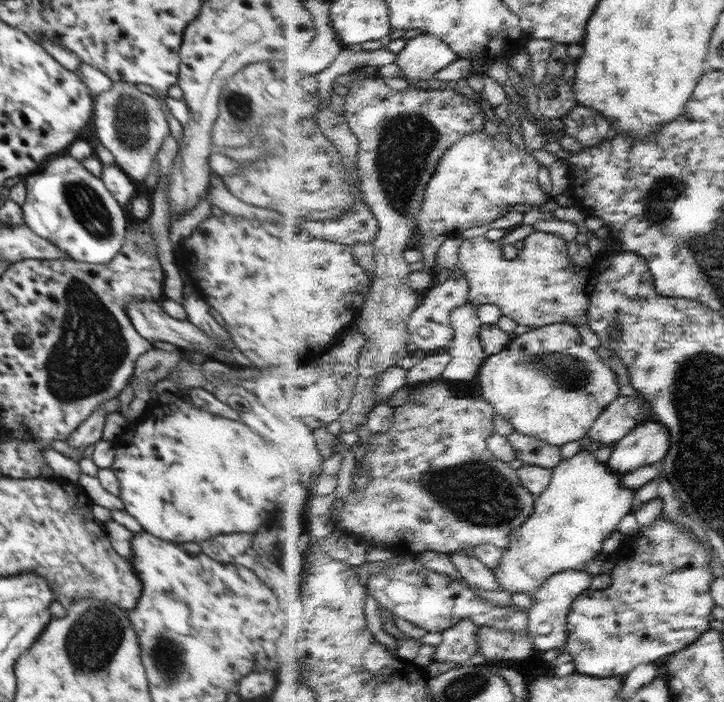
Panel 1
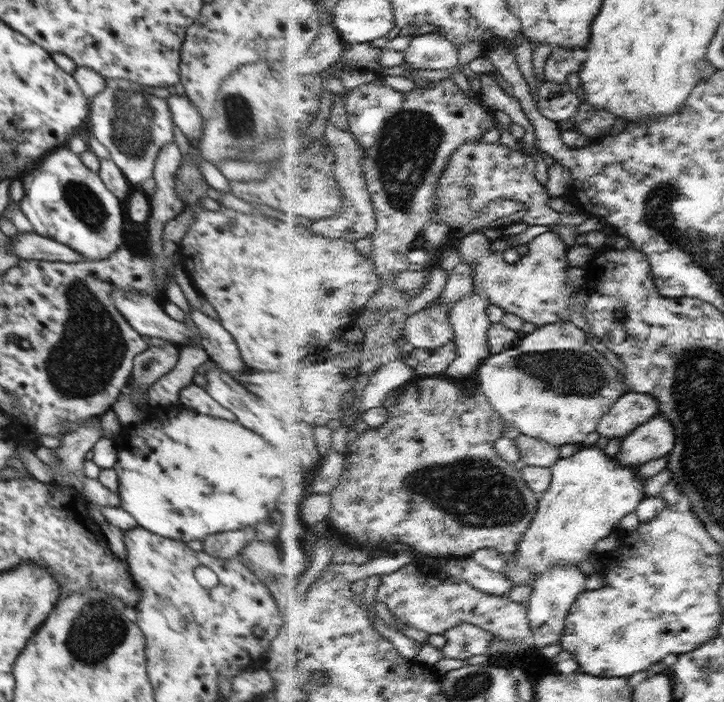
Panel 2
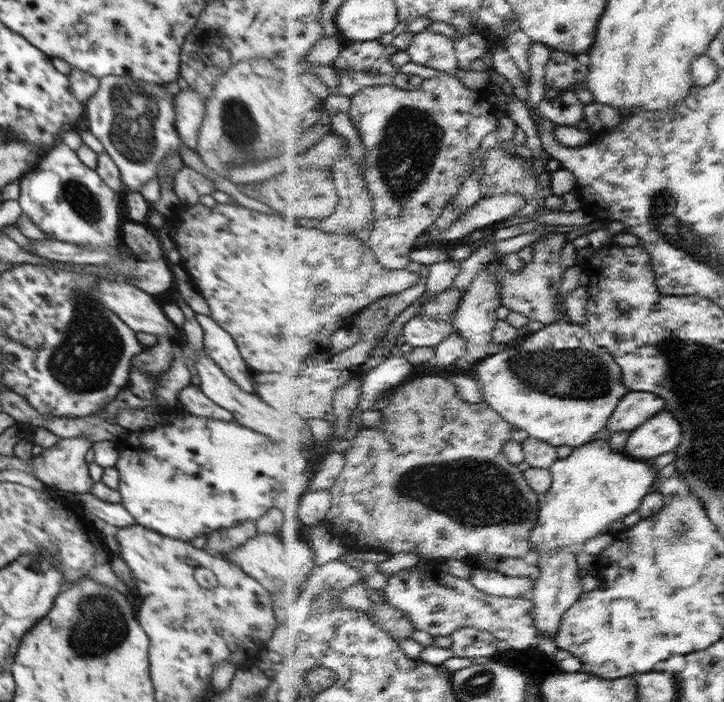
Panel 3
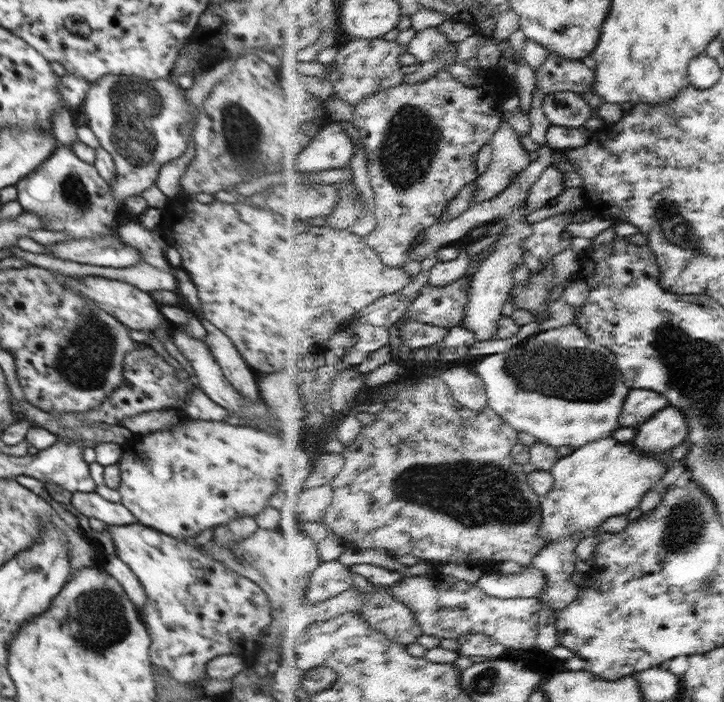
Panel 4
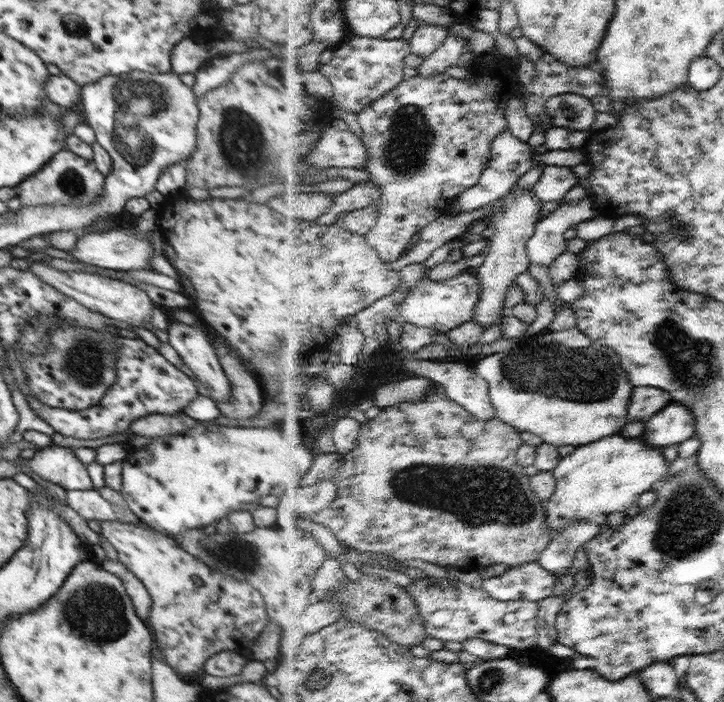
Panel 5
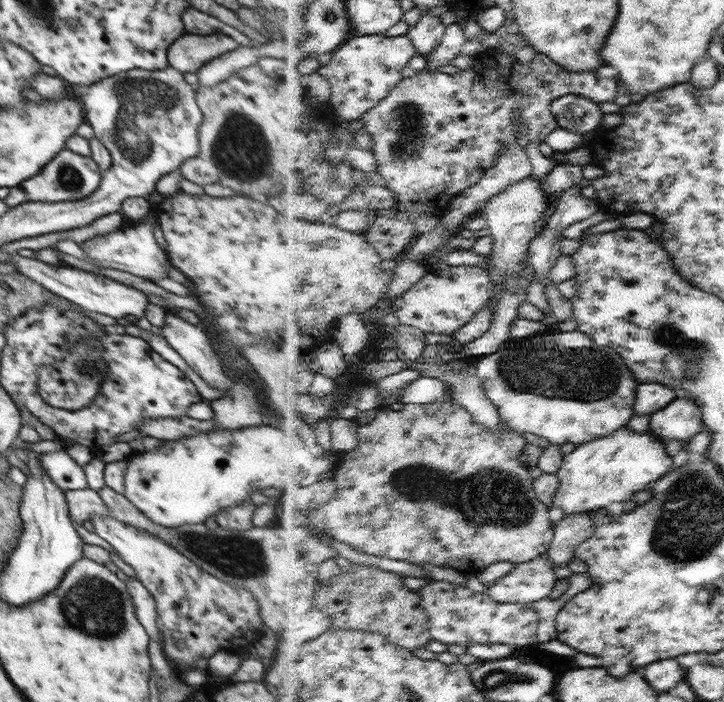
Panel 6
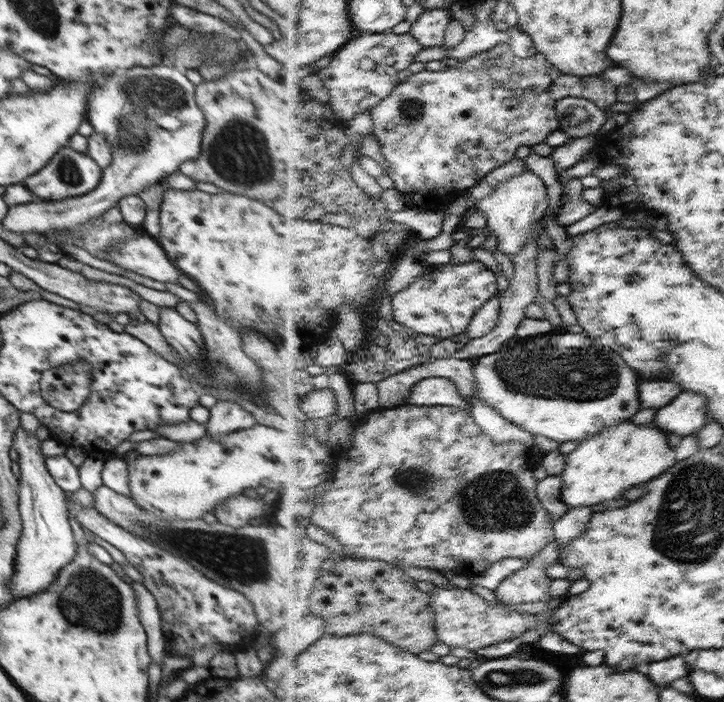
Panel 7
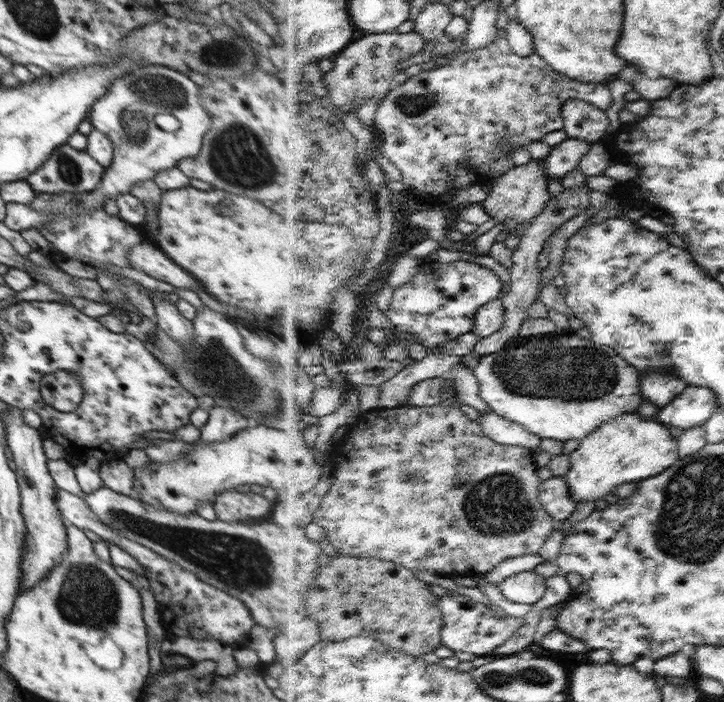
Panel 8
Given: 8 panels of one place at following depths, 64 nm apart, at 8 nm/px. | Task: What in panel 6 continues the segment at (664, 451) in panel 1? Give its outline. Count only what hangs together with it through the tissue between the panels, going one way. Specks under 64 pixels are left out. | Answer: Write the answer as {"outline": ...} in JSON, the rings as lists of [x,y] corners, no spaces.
{"outline":[[[678,397],[674,403],[651,415],[649,429],[666,443],[670,440],[686,442],[705,429],[702,407],[688,397]]]}

